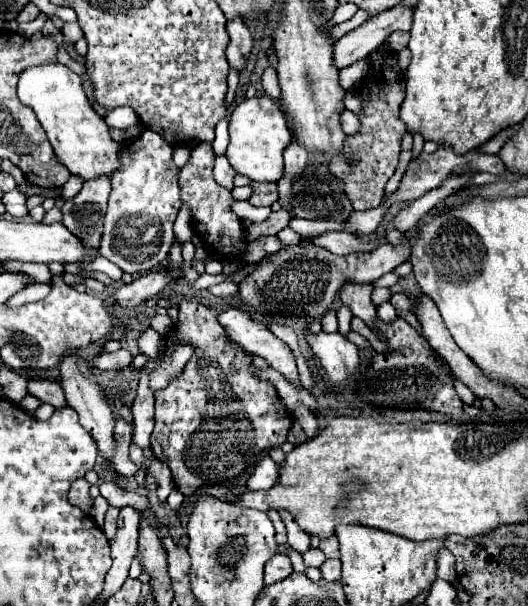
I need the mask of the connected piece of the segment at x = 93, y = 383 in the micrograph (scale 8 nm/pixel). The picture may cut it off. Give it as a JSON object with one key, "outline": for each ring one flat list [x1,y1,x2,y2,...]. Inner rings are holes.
{"outline":[[70,354,68,358,64,358,64,362,60,362,60,386,64,390,66,402,70,408,74,408,80,416,80,424,86,428,88,434,92,434,92,438,98,444,98,450,102,452,104,460,108,462,108,458,112,458,114,454,114,414,112,414,112,406,106,398,104,388,98,384,96,376,92,374,90,366,86,360,82,360,78,354]]}

